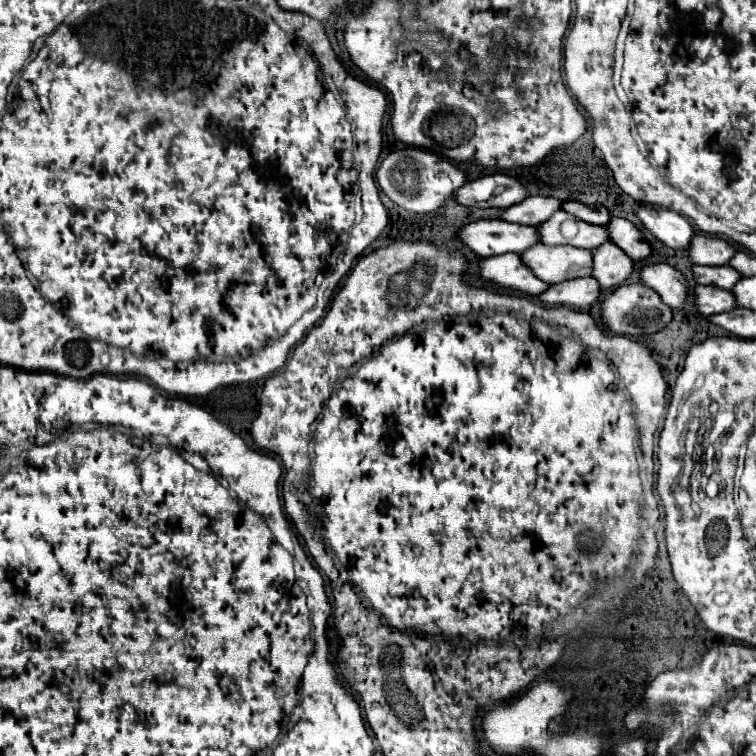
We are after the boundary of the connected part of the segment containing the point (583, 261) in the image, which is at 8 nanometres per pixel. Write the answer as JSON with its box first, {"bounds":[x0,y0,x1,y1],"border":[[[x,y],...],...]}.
{"bounds":[521,244,591,284],"border":[[[535,244],[521,256],[523,264],[547,284],[557,284],[569,278],[583,278],[591,274],[591,252],[573,246],[545,246]]]}

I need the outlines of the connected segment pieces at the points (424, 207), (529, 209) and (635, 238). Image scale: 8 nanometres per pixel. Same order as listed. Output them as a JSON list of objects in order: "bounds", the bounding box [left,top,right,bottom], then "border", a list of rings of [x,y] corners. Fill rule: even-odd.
[{"bounds":[375,148,469,214],"border":[[[403,148],[391,152],[377,168],[375,178],[389,200],[393,200],[397,206],[409,212],[421,212],[421,214],[437,210],[447,198],[453,196],[453,192],[459,186],[469,182],[469,174],[465,174],[461,166],[421,148]]]},{"bounds":[497,196,561,226],"border":[[[527,196],[525,200],[509,206],[503,210],[497,218],[505,222],[517,222],[525,226],[535,226],[545,222],[553,212],[557,212],[561,206],[561,200],[557,198],[545,198],[545,196]]]},{"bounds":[605,218,651,262],"border":[[[611,218],[605,228],[609,232],[609,242],[617,244],[623,252],[627,252],[631,260],[637,262],[651,254],[651,246],[643,240],[641,232],[629,220]]]}]

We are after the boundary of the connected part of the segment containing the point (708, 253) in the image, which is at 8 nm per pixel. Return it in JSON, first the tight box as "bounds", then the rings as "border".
{"bounds":[689,234,735,266],"border":[[[695,234],[689,244],[689,260],[701,266],[727,264],[733,254],[735,254],[735,248],[717,236]]]}

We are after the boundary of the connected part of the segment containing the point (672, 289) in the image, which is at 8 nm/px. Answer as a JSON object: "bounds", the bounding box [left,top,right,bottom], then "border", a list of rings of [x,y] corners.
{"bounds":[639,264,687,308],"border":[[[647,264],[639,272],[641,284],[655,290],[671,308],[683,308],[687,300],[687,280],[669,264]]]}

